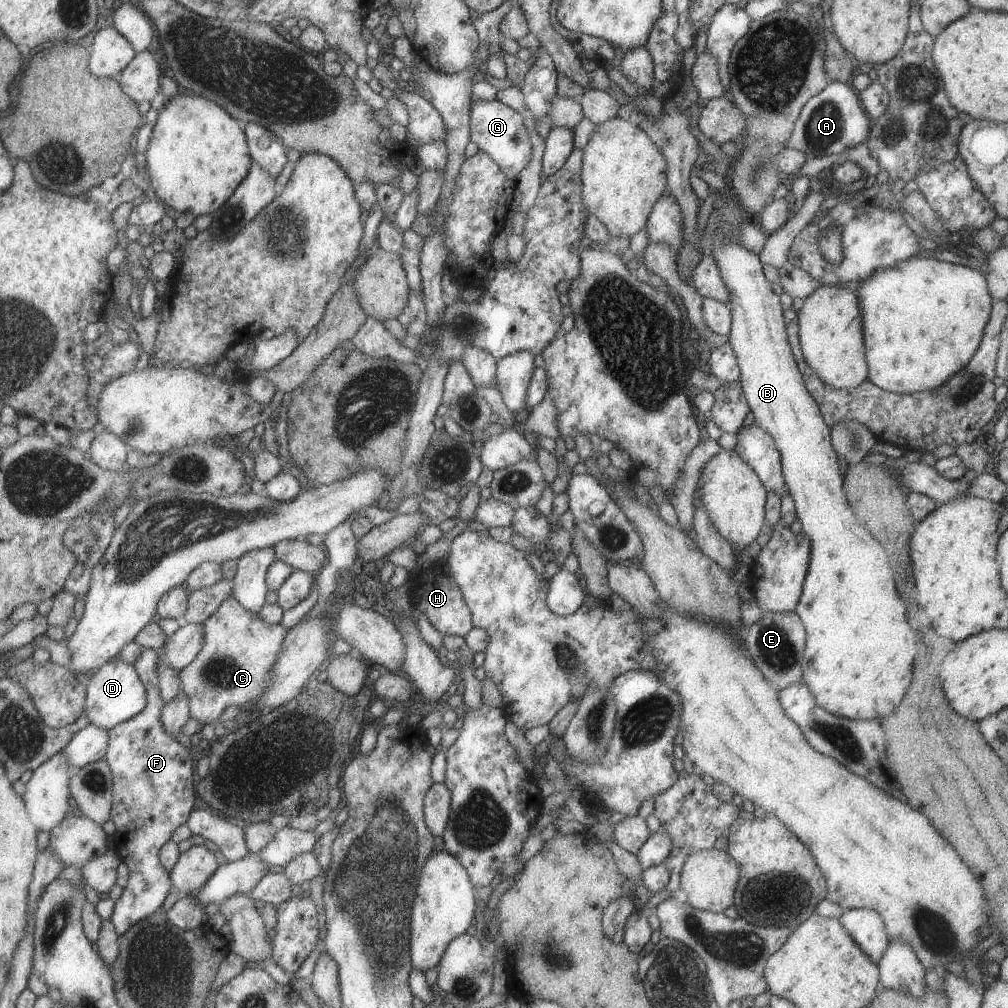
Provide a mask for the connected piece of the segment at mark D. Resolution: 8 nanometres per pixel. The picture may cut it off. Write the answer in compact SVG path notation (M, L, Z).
M117 658L99 666L85 687L84 713L92 725L108 731L119 723L133 718L145 708L146 692L133 665Z

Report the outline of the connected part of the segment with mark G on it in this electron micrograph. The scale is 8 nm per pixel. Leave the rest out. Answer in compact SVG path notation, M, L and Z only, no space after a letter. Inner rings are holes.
M497 99L470 102L470 141L479 151L488 154L508 179L513 180L531 158L529 136L522 119L522 115Z

